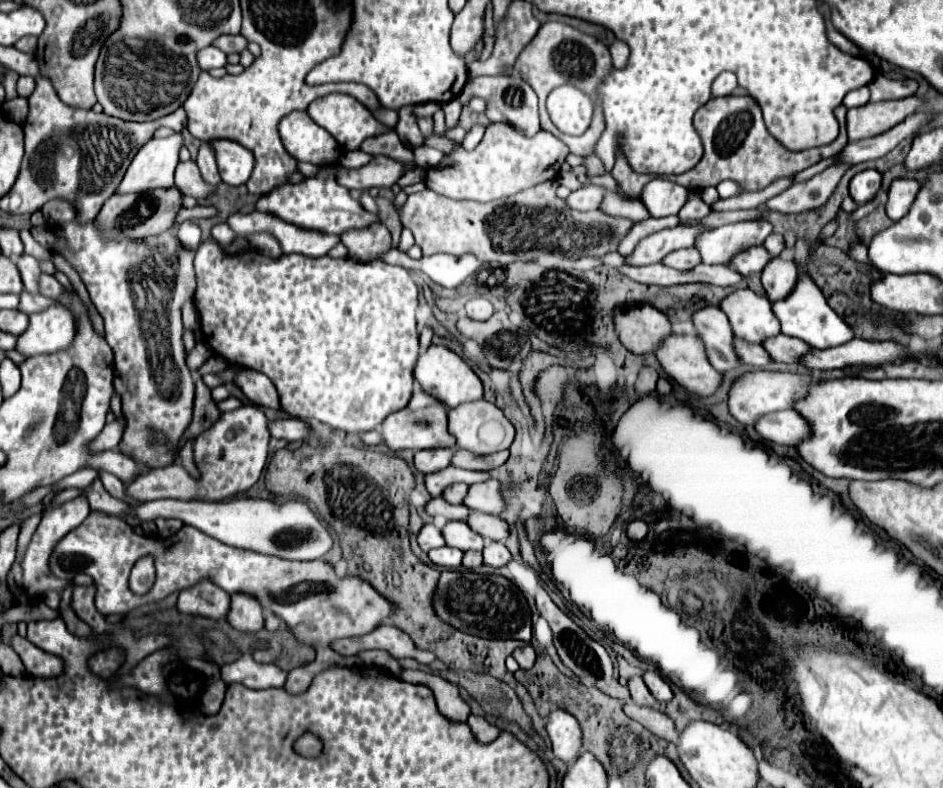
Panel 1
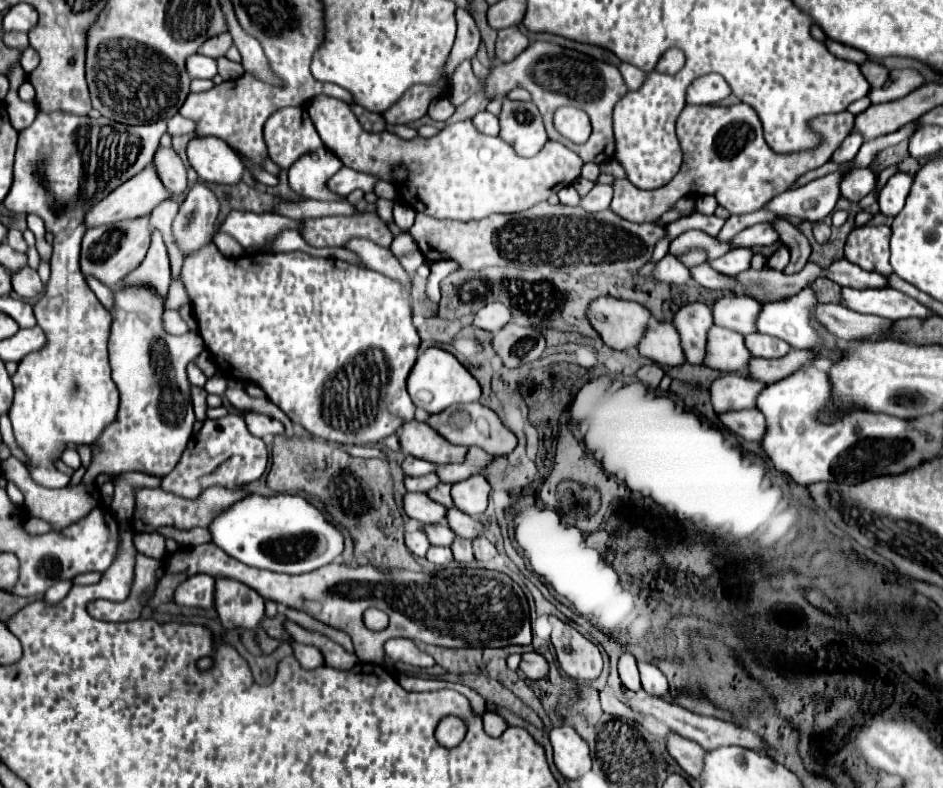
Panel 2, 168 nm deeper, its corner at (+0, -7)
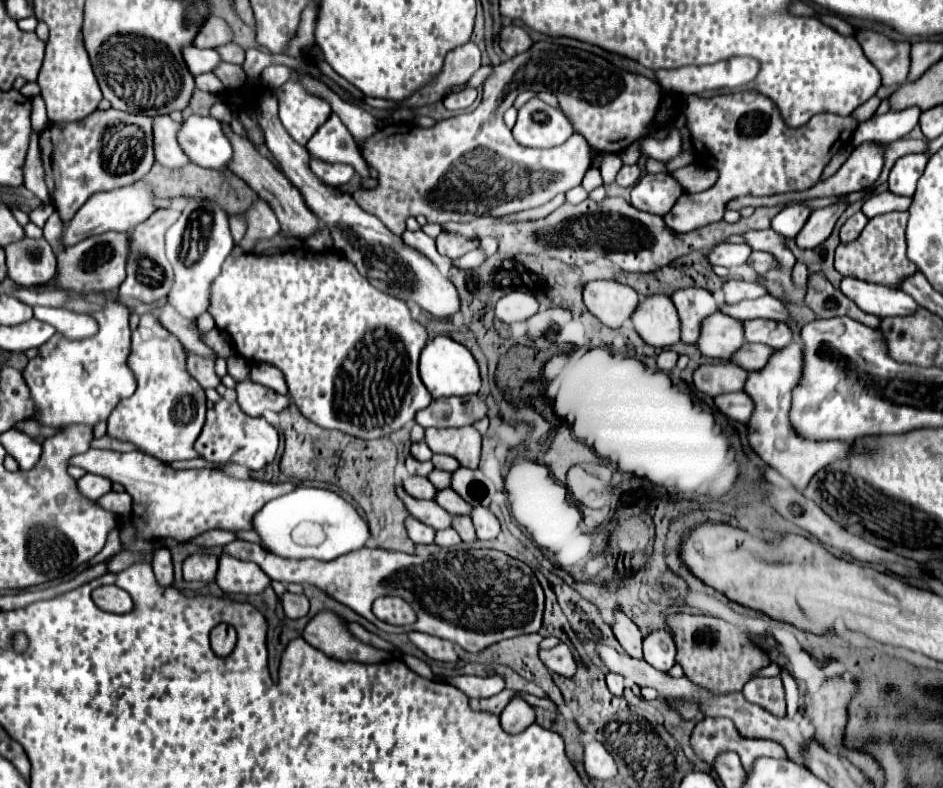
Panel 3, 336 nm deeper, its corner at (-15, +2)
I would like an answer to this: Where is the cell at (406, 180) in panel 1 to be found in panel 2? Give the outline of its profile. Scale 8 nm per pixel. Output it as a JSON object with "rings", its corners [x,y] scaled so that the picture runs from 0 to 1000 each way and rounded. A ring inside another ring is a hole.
{"rings":[[[401,251],[399,255],[400,272],[408,283],[414,283],[417,280],[417,260],[418,256],[415,254]]]}

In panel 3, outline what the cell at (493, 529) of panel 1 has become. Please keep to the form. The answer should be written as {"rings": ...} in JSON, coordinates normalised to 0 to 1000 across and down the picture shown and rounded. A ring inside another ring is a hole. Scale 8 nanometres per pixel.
{"rings":[[[469,621],[462,628],[462,638],[467,638],[467,643],[471,643],[477,654],[498,654],[501,651],[501,641],[496,641],[486,626],[481,626],[481,621]]]}

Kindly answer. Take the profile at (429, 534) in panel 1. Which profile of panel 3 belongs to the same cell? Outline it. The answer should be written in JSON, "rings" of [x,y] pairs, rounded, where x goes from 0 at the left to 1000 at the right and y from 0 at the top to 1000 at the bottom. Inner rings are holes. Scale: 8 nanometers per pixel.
{"rings":[[[433,656],[431,659],[431,671],[433,671],[433,679],[439,689],[448,689],[448,692],[456,692],[460,689],[460,681],[462,681],[462,674],[454,666],[450,666],[448,661],[443,661],[441,656]]]}

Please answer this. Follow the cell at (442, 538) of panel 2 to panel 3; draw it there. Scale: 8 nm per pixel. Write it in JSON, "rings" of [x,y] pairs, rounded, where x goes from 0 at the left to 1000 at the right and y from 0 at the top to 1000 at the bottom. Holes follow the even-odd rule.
{"rings":[[[426,626],[424,631],[431,636],[431,643],[435,646],[435,654],[445,659],[448,664],[460,669],[462,674],[479,669],[479,654],[473,651],[464,638],[460,638],[460,636],[441,636],[439,631],[435,631],[431,626]]]}

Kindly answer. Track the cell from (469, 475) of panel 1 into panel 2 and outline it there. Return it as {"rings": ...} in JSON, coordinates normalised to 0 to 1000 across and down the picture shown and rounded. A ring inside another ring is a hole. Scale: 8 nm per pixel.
{"rings":[[[451,602],[451,604],[442,604],[442,607],[429,604],[432,624],[451,624],[463,614],[466,614],[466,607],[461,602]]]}

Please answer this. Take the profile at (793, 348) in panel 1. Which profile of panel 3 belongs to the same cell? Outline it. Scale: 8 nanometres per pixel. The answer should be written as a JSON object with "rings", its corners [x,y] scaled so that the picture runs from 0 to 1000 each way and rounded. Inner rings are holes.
{"rings":[[[797,405],[789,407],[789,428],[793,435],[810,435],[819,443],[831,443],[840,435],[840,418],[834,410]]]}

